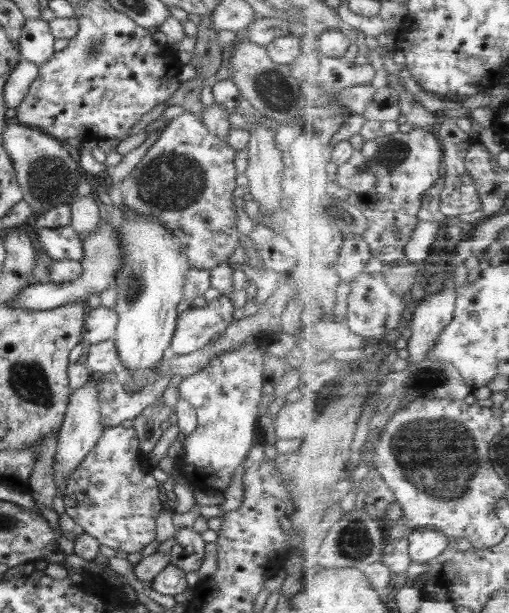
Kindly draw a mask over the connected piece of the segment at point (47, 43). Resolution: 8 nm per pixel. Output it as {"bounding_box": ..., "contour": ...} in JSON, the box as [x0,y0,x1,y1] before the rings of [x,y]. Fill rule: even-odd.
{"bounding_box":[18,19,53,66],"contour":[[[26,19],[21,35],[18,37],[19,59],[34,63],[36,66],[49,61],[53,52],[53,41],[48,22],[41,19]]]}

